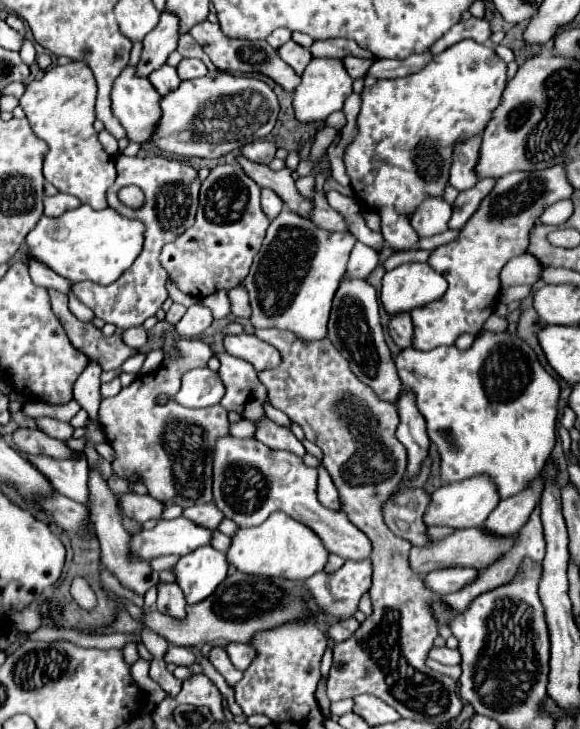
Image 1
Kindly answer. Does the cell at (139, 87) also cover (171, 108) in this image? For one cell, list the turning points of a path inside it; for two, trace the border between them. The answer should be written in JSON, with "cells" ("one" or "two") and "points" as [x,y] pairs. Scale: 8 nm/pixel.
{"cells":"two","points":[[149,144],[155,125],[157,125],[158,120],[162,115],[162,111],[160,108],[161,96]]}

